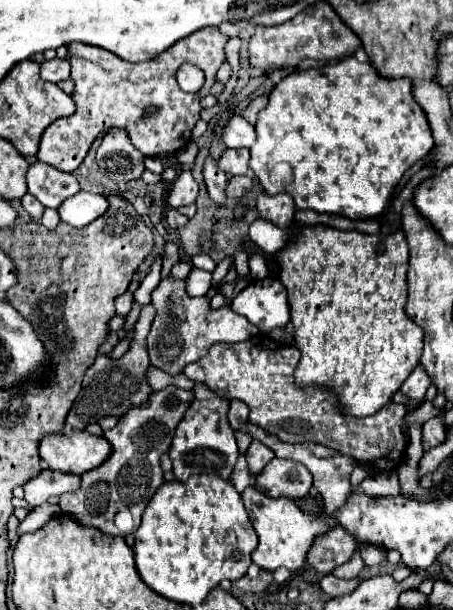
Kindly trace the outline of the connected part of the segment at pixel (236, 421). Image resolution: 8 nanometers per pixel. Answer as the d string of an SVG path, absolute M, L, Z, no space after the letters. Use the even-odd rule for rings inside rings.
M232 400L232 402L230 402L228 420L230 420L232 428L250 434L254 440L260 440L264 446L268 446L268 448L276 454L276 458L296 460L296 462L304 464L304 466L310 470L310 474L314 476L314 488L320 492L320 496L322 496L322 500L324 500L322 512L328 514L328 516L332 516L332 512L338 512L338 510L346 504L346 500L348 500L348 496L350 496L350 492L352 492L350 474L352 474L352 470L358 466L356 460L352 460L350 456L342 456L340 452L336 452L336 450L332 450L332 448L326 448L326 446L320 446L320 444L310 444L310 442L304 442L304 444L286 444L286 442L278 440L276 436L268 434L264 428L258 428L256 424L252 424L252 422L248 420L248 414L250 414L248 408L246 408L240 400Z

